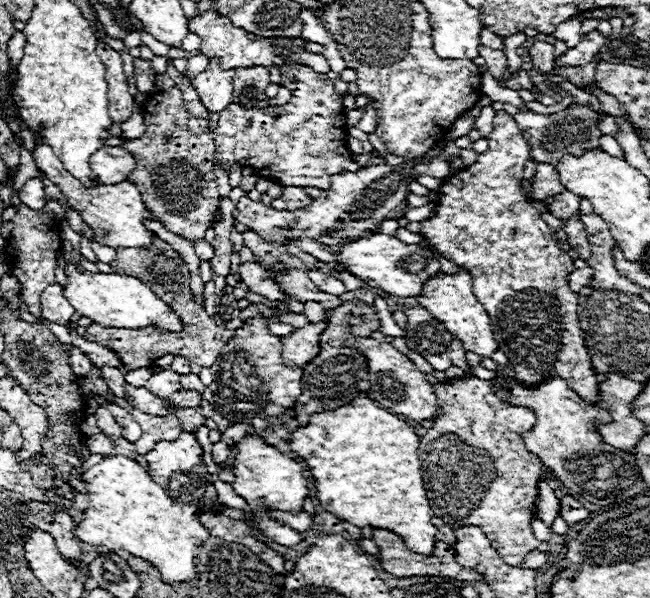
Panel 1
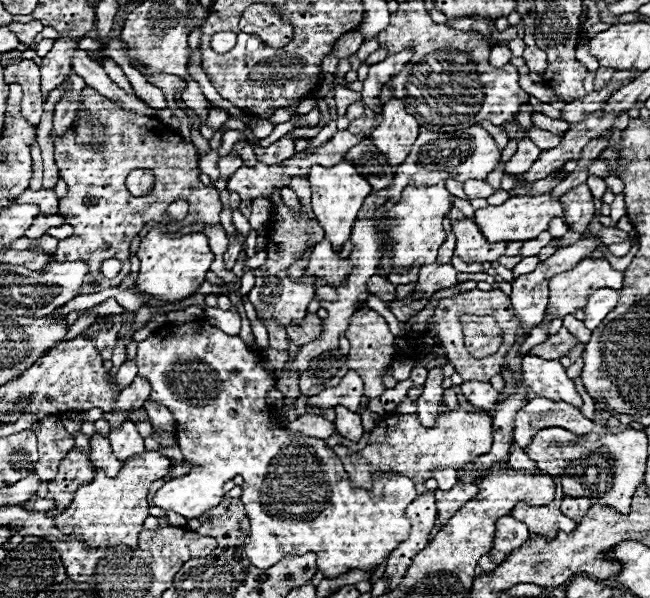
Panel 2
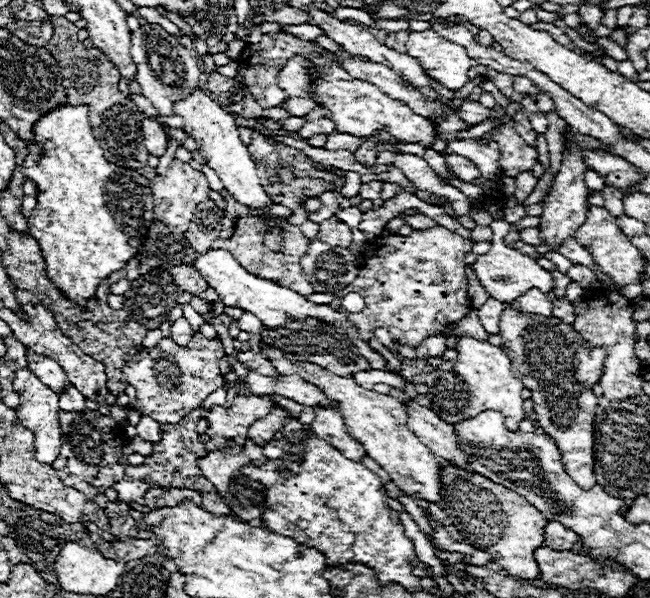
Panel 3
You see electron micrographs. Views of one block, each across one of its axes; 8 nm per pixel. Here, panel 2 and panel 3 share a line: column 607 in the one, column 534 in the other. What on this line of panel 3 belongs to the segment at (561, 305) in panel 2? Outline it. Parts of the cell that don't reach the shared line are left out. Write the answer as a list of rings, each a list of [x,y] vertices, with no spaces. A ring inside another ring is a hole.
[[[494,242],[486,254],[476,258],[472,268],[476,270],[478,280],[486,288],[486,292],[504,304],[512,302],[516,296],[520,296],[520,292],[526,292],[528,288],[540,288],[540,292],[544,292],[544,294],[550,294],[554,290],[554,280],[548,270],[538,266],[538,262],[534,258],[520,254],[518,250],[508,248],[502,242]]]

